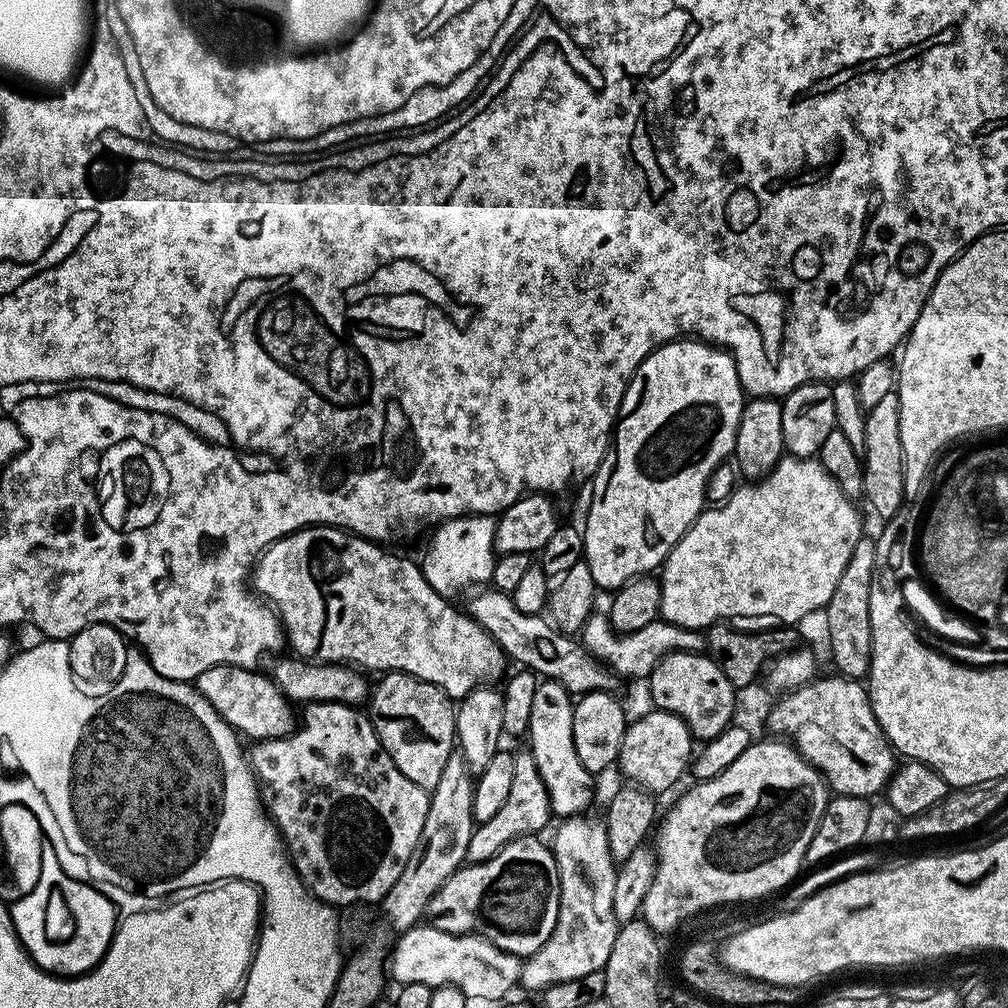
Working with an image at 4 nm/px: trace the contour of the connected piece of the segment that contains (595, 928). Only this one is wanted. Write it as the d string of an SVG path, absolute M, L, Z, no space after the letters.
M581 814L569 816L559 821L560 829L550 839L550 847L560 879L560 909L558 922L546 938L546 942L535 954L523 961L520 969L520 984L528 987L536 994L554 986L554 982L570 982L573 978L582 978L586 974L594 974L606 966L606 958L610 958L610 949L614 946L617 923L614 918L614 882L616 881L617 861L612 859L610 846L606 842L606 826L599 815Z

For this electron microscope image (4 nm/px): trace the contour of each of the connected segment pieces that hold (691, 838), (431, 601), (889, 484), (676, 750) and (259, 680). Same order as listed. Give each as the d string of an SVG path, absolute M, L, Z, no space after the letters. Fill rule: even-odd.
M771 739L749 744L745 752L738 754L738 762L730 762L718 778L693 783L693 788L682 793L665 816L663 813L654 882L650 882L640 907L642 918L657 934L672 932L683 920L691 921L721 904L737 905L771 897L801 875L806 846L810 846L810 838L818 830L830 789L817 768L806 763L787 739Z
M301 528L301 531L304 536L308 536L308 540L316 540L316 548L328 548L328 568L324 568L324 576L328 576L328 632L324 632L324 648L320 648L320 652L324 652L324 656L328 656L328 659L324 662L325 664L343 664L367 670L369 673L376 672L375 674L405 672L438 686L453 702L458 702L466 694L474 691L475 688L491 685L496 682L500 675L502 675L501 677L505 675L506 657L498 646L498 642L494 642L494 638L489 632L476 620L472 619L467 611L460 609L459 612L452 605L453 601L449 597L438 594L434 590L434 586L430 586L430 582L426 582L423 567L417 561L415 564L414 561L407 560L404 556L395 556L394 553L387 552L384 549L387 547L365 540L362 536L357 536L354 540L344 540L344 576L340 576L340 580L336 580L336 528L332 532L309 532L307 528Z
M893 390L884 395L874 407L867 409L866 450L862 457L864 466L863 499L881 516L881 521L892 522L897 519L900 507L906 504L904 499L904 463L902 462L902 438L898 434L900 417L900 393Z
M659 710L651 711L625 727L618 769L625 776L623 779L637 788L661 794L670 791L689 771L694 755L694 737L680 716Z
M233 664L210 666L210 670L202 670L202 674L196 676L194 686L200 691L202 698L206 698L206 702L210 702L210 706L217 714L241 737L249 736L249 741L277 740L283 736L289 736L298 727L297 713L296 716L292 713L294 711L293 705L284 697L282 690L278 690L271 675L264 673L263 676L256 668L243 668Z

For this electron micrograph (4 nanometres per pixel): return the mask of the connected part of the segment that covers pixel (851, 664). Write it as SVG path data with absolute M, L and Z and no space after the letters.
M862 538L858 546L854 546L854 554L850 554L850 562L846 562L846 570L842 570L842 578L838 578L838 586L834 586L834 594L830 598L826 615L828 615L828 644L832 647L832 660L836 663L835 671L845 678L864 678L868 675L872 639L870 638L870 582L872 573L876 571L876 541Z

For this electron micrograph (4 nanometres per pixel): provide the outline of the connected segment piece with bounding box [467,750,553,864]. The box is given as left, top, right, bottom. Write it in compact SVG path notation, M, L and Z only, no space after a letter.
M517 751L514 755L514 778L506 803L498 809L498 814L494 814L494 818L490 818L490 822L482 822L473 827L467 863L481 864L494 858L494 854L498 854L498 850L502 850L502 846L506 846L514 838L543 833L542 830L547 826L548 820L552 819L550 798L546 794L546 786L538 774L538 766L534 766L531 752Z

